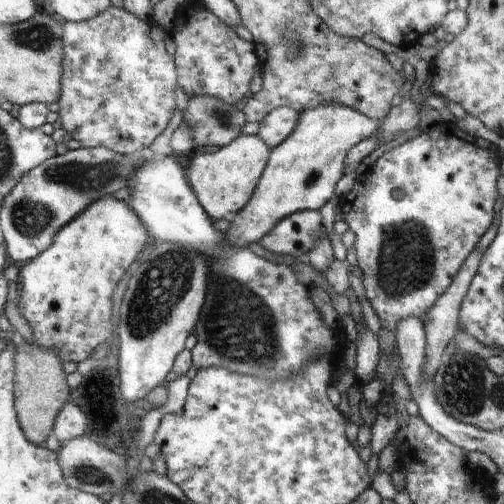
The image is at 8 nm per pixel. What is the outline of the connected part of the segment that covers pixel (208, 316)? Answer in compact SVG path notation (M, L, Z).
M172 155L157 157L142 165L129 181L129 186L136 189L130 204L140 214L144 224L148 224L148 232L152 232L156 240L176 242L184 244L184 247L192 246L204 252L204 256L208 256L210 268L208 290L206 290L208 296L200 309L196 330L193 330L197 342L191 350L193 365L197 369L225 368L230 372L267 381L286 381L291 378L291 374L299 373L308 360L331 356L334 357L333 362L336 364L335 356L341 347L334 339L334 329L324 321L310 298L310 288L300 281L300 276L296 275L293 267L258 256L249 248L232 247L210 222L209 216L190 188L186 171L177 164L175 158L173 160Z

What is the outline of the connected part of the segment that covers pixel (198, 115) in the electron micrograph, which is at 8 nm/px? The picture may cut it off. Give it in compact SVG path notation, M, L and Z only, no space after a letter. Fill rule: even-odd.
M188 95L183 122L191 126L197 146L225 147L241 135L245 114L223 100L208 95Z

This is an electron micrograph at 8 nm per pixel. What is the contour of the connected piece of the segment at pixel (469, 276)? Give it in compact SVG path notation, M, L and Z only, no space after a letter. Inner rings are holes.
M474 249L467 259L462 263L457 275L453 278L450 286L444 291L444 294L440 295L440 298L436 301L436 304L431 308L428 313L428 320L424 324L426 352L427 352L427 365L429 366L429 373L434 376L437 368L441 365L444 348L454 335L460 330L458 324L459 310L468 292L471 280L476 276L477 268L479 267L481 258L483 257L482 249Z

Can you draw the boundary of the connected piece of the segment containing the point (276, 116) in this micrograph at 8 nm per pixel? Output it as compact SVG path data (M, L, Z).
M290 107L275 108L264 117L257 135L273 149L294 132L299 114L300 112Z

